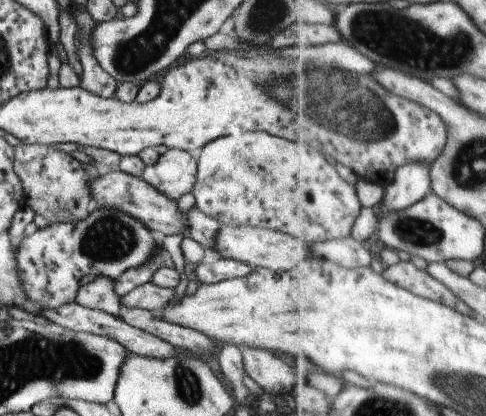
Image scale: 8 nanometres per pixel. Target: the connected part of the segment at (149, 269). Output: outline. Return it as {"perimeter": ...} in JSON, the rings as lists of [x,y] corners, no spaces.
{"perimeter":[[[159,245],[156,251],[152,252],[152,257],[137,268],[130,268],[123,271],[119,278],[115,279],[113,291],[118,298],[126,295],[134,287],[149,283],[154,272],[163,265],[163,261],[167,256],[167,252]]]}

